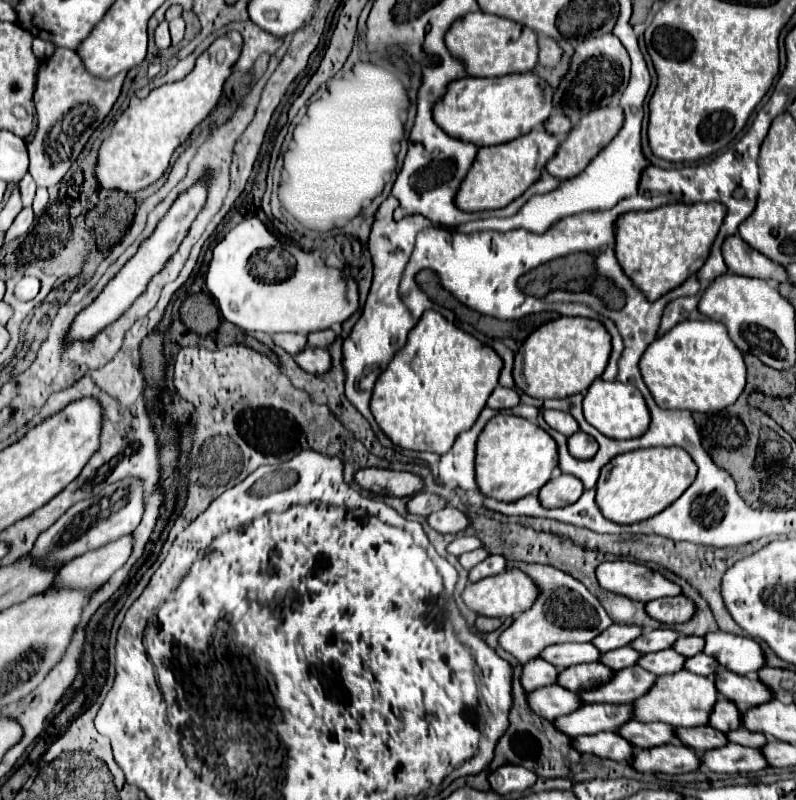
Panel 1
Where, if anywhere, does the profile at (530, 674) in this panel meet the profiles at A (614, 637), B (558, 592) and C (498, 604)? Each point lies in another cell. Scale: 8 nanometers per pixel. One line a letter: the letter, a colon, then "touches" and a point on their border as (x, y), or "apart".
A: apart
B: touches (530, 659)
C: apart

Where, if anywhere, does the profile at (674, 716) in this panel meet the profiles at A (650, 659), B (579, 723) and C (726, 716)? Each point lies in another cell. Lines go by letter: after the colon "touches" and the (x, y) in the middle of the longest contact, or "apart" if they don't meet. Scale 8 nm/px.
A: touches (671, 673)
B: touches (630, 711)
C: touches (711, 709)

